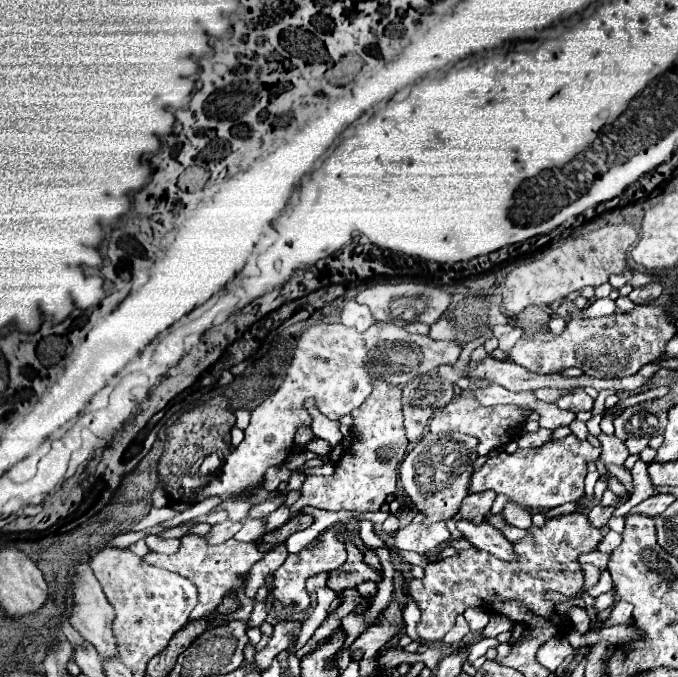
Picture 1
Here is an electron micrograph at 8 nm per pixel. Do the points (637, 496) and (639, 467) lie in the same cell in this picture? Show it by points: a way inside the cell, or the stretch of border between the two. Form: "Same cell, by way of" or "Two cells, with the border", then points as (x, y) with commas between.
Same cell, by way of (644, 483)

